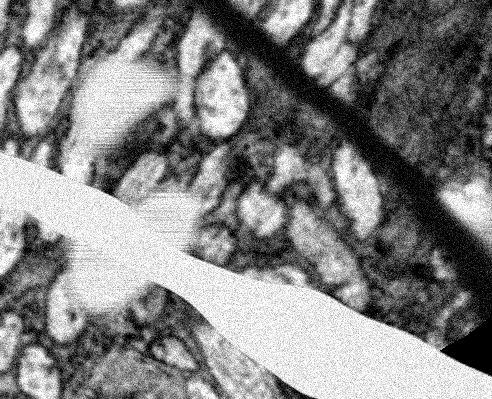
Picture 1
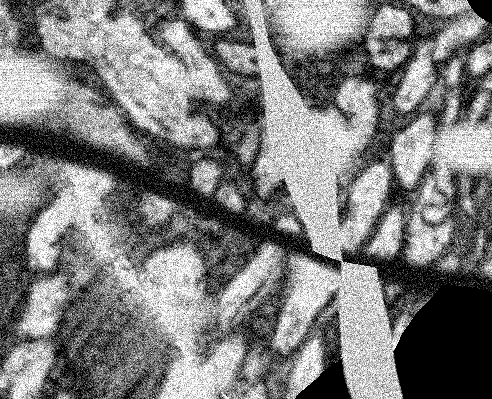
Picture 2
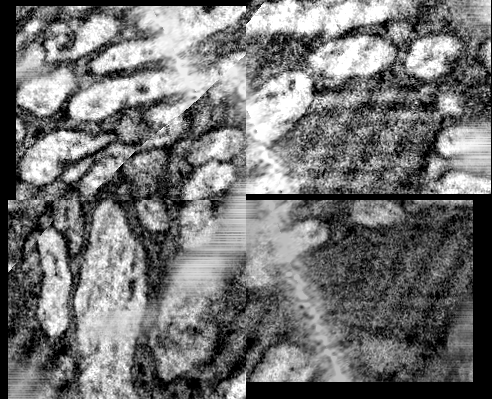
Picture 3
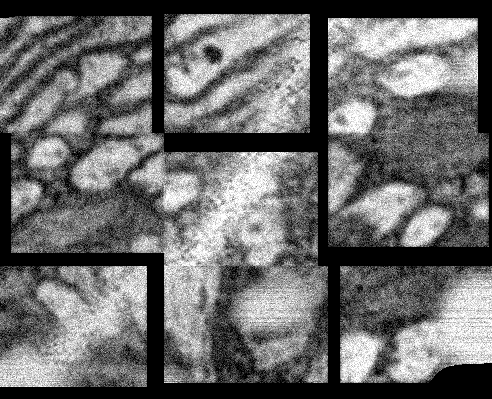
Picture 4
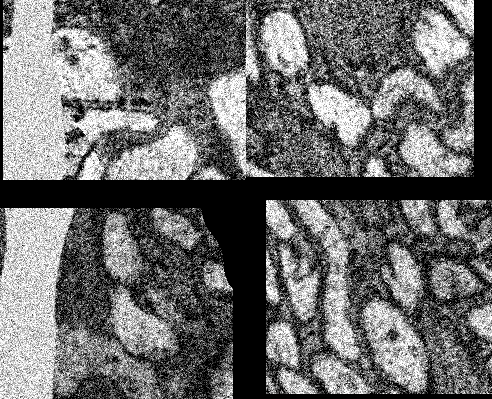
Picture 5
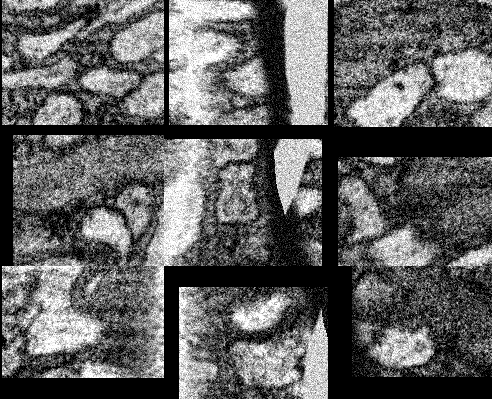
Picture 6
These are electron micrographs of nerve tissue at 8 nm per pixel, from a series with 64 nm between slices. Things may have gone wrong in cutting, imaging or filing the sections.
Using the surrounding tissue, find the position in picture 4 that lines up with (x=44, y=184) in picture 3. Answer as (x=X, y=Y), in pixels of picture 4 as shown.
(x=89, y=204)

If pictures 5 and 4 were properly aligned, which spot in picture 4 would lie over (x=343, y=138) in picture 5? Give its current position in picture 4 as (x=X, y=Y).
(x=333, y=117)

